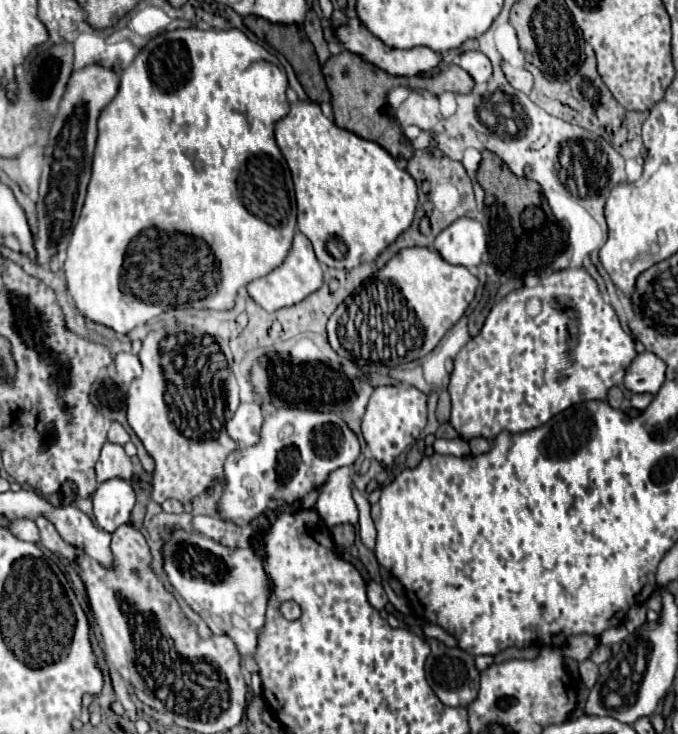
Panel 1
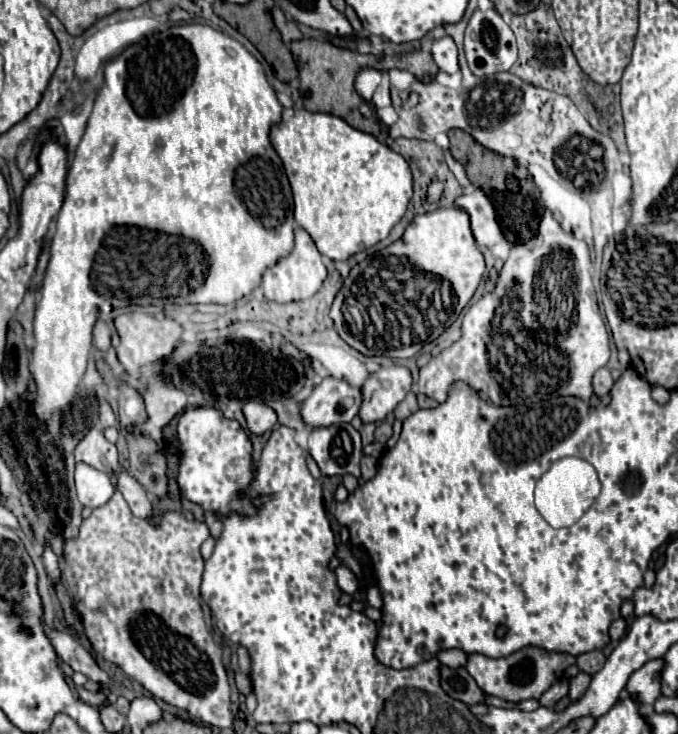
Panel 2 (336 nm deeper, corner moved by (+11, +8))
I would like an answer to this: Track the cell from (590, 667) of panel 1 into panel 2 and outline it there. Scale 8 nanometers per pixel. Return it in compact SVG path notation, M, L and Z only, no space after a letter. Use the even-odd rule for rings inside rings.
M583 671L571 679L571 689L569 689L571 701L575 701L577 697L581 697L585 693L585 689L589 687L589 681L591 681L591 675L587 675Z

